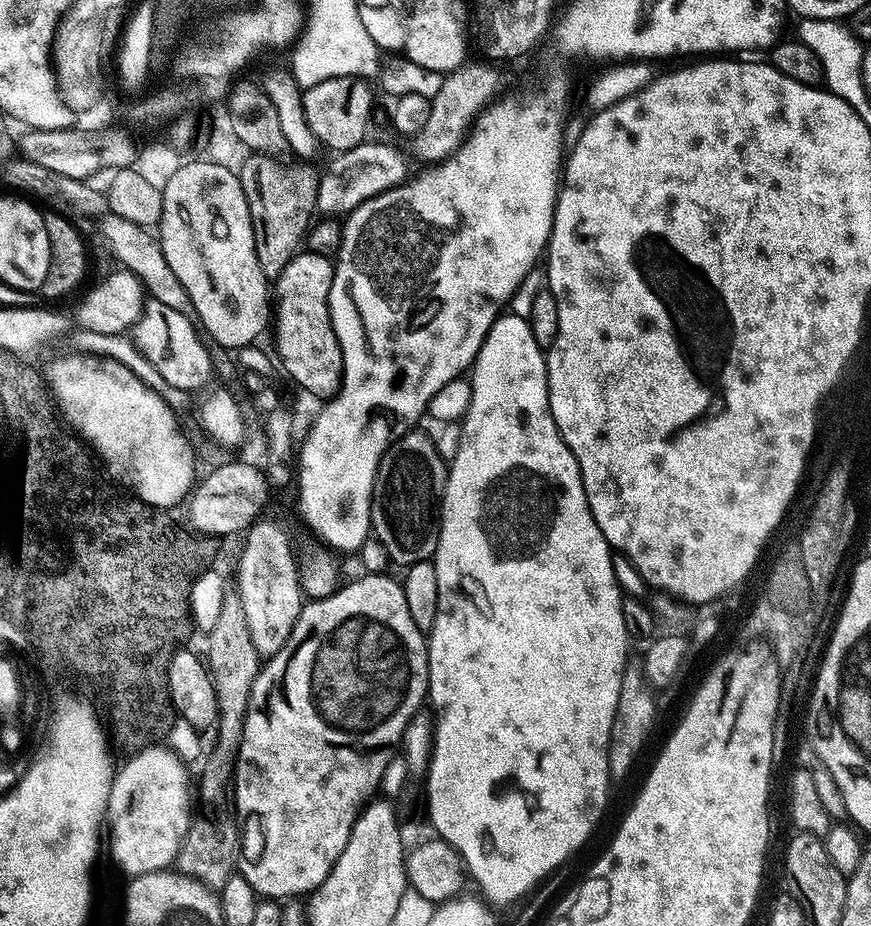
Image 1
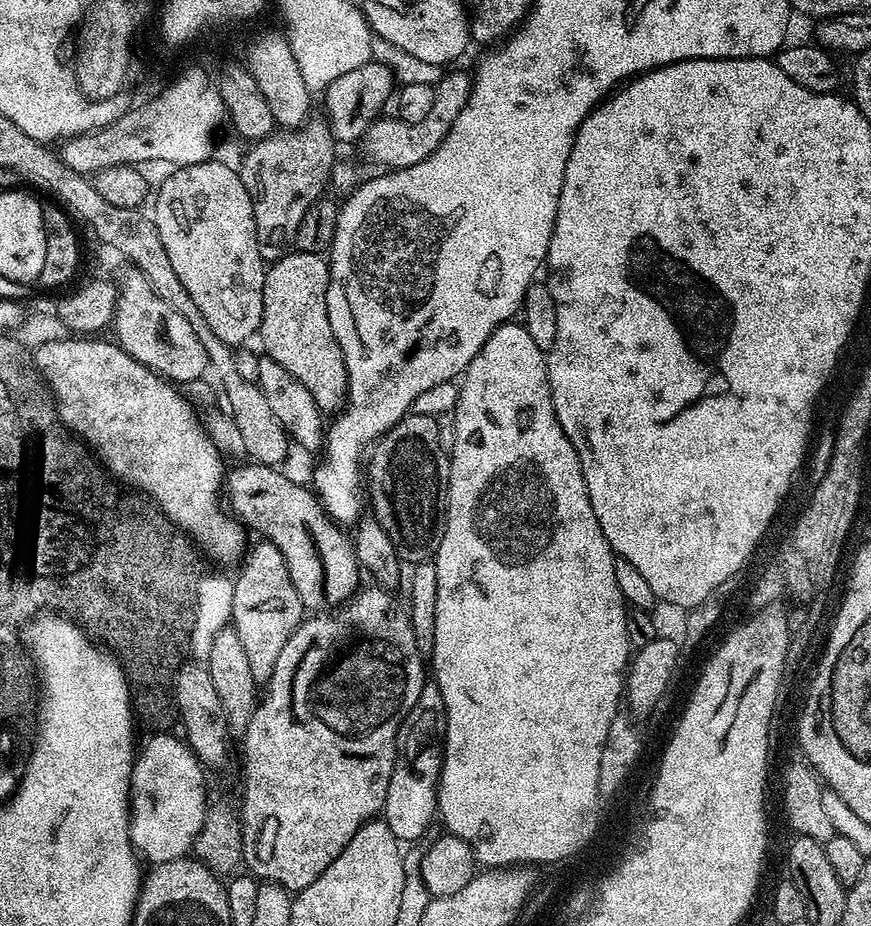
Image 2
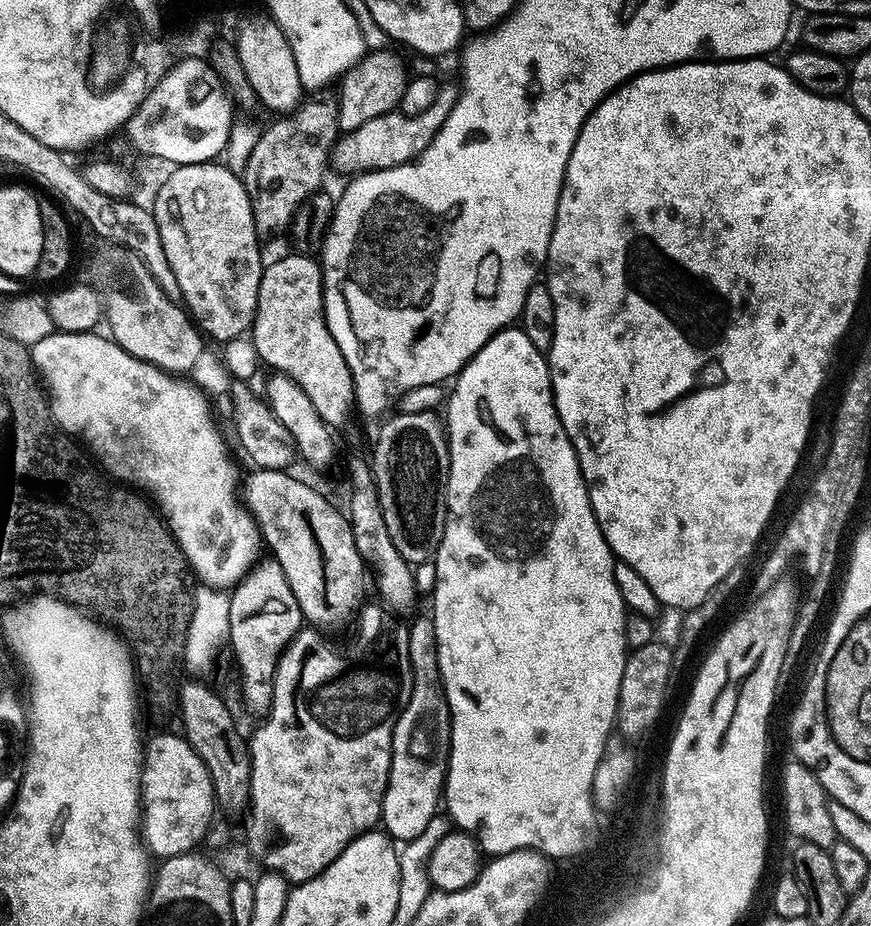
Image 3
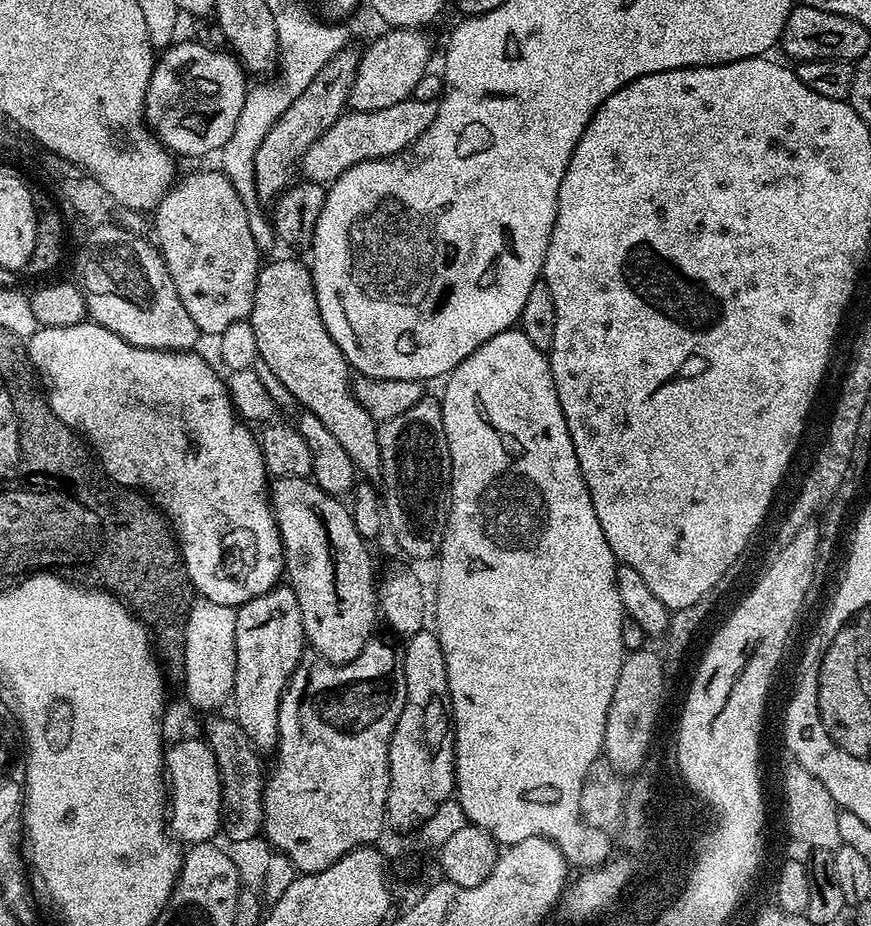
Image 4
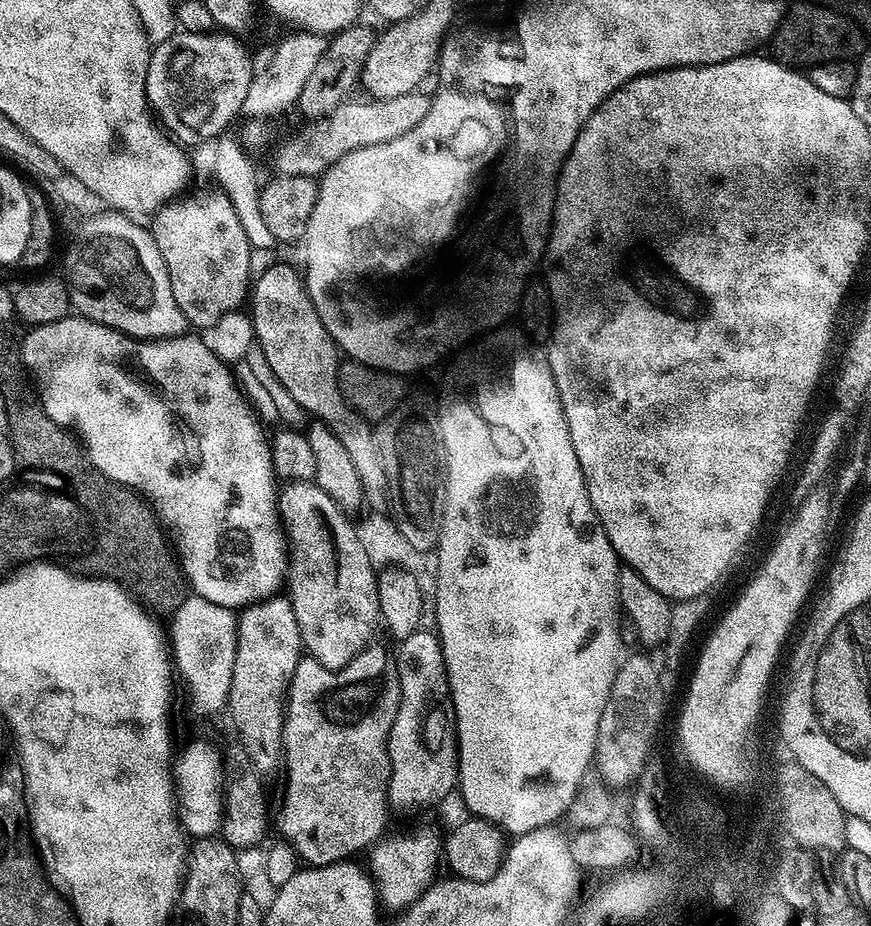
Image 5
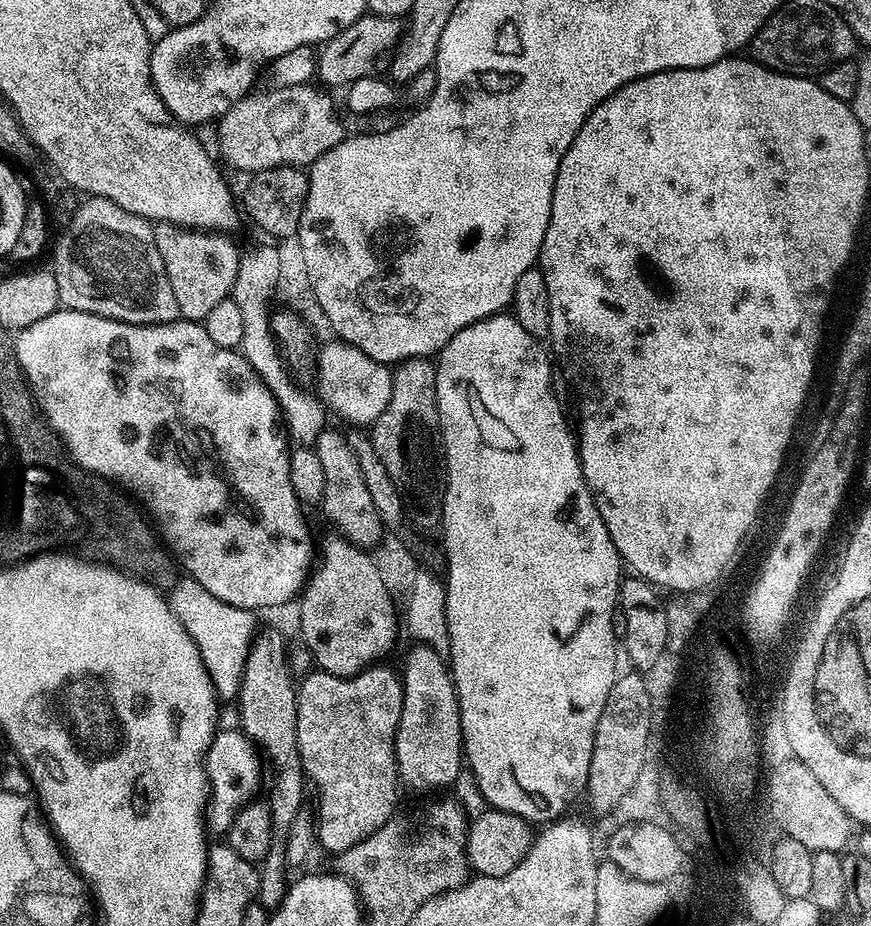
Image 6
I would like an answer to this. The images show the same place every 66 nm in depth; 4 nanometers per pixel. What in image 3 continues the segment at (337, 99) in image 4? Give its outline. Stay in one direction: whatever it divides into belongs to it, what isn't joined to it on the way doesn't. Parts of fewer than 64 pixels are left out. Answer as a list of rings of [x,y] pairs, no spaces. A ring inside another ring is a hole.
[[[305,99],[295,110],[281,115],[268,129],[264,128],[260,133],[257,145],[250,154],[249,161],[242,173],[244,189],[252,200],[252,213],[254,214],[254,226],[256,235],[261,238],[267,236],[280,236],[289,231],[292,226],[292,218],[300,205],[312,197],[315,192],[321,191],[324,180],[324,171],[330,168],[330,153],[341,135],[338,114],[340,105],[332,100],[308,100]]]

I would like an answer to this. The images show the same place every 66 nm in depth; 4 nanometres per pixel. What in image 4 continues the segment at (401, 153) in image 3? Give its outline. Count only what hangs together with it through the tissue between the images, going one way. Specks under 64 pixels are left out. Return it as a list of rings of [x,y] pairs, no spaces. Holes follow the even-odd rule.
[[[409,98],[384,110],[373,112],[345,111],[339,116],[320,139],[312,143],[311,148],[302,157],[302,168],[309,181],[321,186],[340,176],[350,166],[364,160],[378,160],[403,153],[411,149],[420,135],[430,126],[436,117],[438,104],[435,100],[417,100]]]

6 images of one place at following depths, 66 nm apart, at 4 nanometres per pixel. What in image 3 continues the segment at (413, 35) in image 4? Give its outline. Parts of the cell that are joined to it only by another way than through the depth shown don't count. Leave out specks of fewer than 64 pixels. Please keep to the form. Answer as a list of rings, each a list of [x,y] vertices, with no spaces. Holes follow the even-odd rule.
[[[369,51],[343,74],[339,81],[340,96],[338,95],[338,122],[341,133],[353,132],[358,126],[362,126],[362,122],[370,122],[370,118],[378,118],[382,114],[399,109],[410,72],[404,69],[403,62],[390,51]]]

